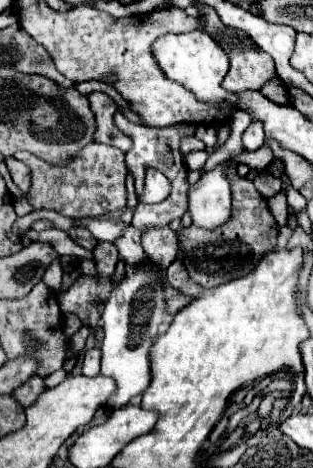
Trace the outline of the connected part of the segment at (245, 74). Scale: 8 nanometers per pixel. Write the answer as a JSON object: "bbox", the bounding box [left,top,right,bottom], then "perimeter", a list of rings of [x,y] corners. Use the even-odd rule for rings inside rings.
{"bbox":[224,47,276,91],"perimeter":[[[234,47],[230,57],[230,71],[224,79],[224,89],[228,91],[244,91],[244,89],[260,89],[268,79],[276,75],[274,61],[264,51],[240,51]]]}

